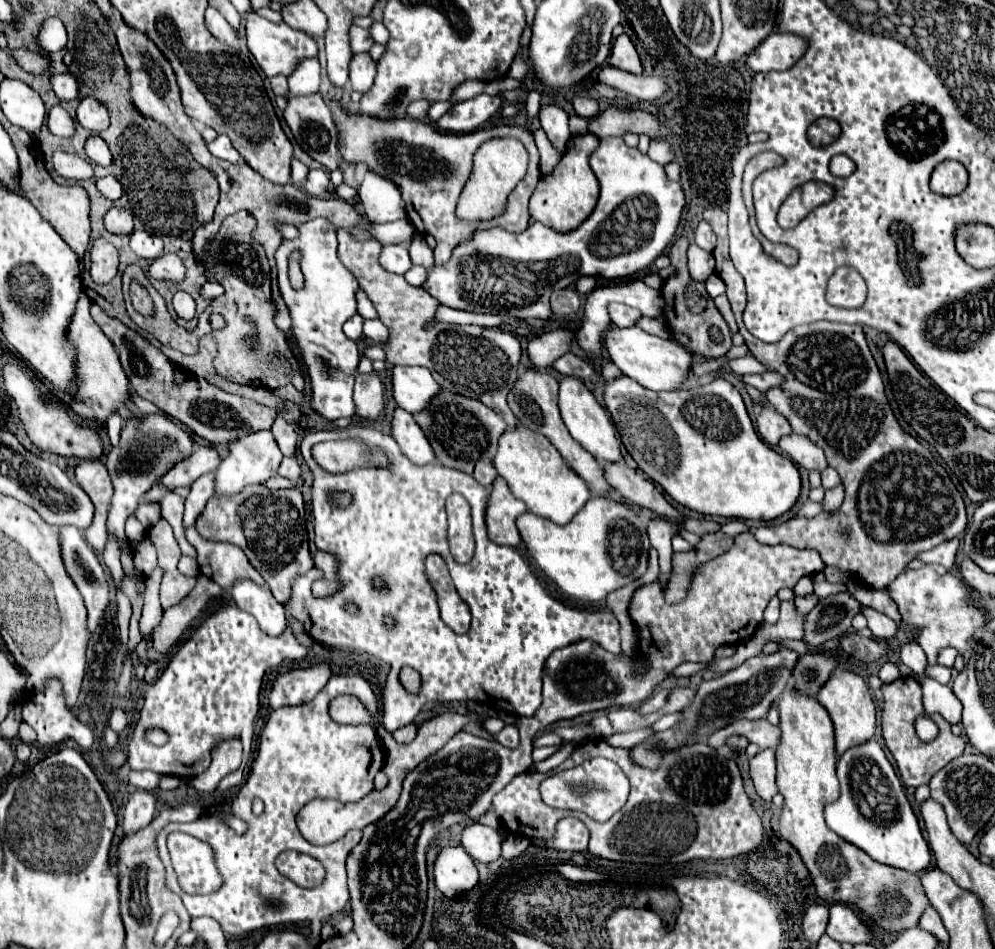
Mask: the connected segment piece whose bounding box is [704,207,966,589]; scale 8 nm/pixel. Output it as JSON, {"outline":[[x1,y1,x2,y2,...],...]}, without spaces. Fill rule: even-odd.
{"outline":[[710,207,704,211,704,221,710,223,712,231,716,233,716,271,720,279,726,283,726,297,730,299,736,323,740,327,740,335,746,341,748,351,770,371,776,371,784,377,784,383,780,387,770,387,766,391,766,401,784,415,796,435,804,435,812,439,818,447,824,449,828,465,838,471,844,483,844,503,838,513,834,515,818,515,812,519,788,519,780,525,764,525,756,529,756,539,764,545,778,545,786,543,798,549,814,549,820,555,824,555,826,565,834,565,838,569,850,571,858,579,862,579,864,585,872,589,886,589,896,575,900,575,906,565,916,557,920,551,928,551,942,541,948,541,952,537,958,537,966,529,966,509,962,495,958,493,956,485,948,477,946,469,936,461,936,457,930,453,930,449,920,443,918,439,910,437,898,423,886,393,884,393,884,381,878,373,876,361,868,349,868,343,864,339,864,331,860,325,844,325,844,323,830,323,830,321,816,321,808,323,804,327,794,327,784,339,778,343,764,343,750,335,742,323,742,313,746,307,746,291,744,291,744,279,736,271,736,267,730,261,728,255,728,231,726,223,728,217,720,207],[862,485,864,485,864,507,858,505,862,497]]}

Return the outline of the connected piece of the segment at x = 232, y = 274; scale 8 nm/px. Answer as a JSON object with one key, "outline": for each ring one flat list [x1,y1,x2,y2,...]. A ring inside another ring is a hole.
{"outline":[[240,211,224,221,220,227,218,239,210,241,210,257,208,257,208,273,214,277,218,283,224,285,226,293,222,297,216,297,212,305,200,315,198,321,198,335,212,335,218,341,218,355,214,359,214,367,220,377,226,377,234,383,252,385,256,387,264,386,268,389,284,387,289,383,302,392,305,387,303,372,299,371,296,355,292,353,292,344,289,343,286,333,280,331,274,323,276,317,276,305,272,301,270,293,270,265,264,253,264,247,252,237,252,231,256,229,256,219,248,215,246,211],[220,313,224,317,224,327,214,331,210,327,210,315],[254,335,256,341,248,343,246,337],[282,353,291,369,290,376,285,370,286,361,274,356],[274,357,273,367,263,364,259,367,260,360]]}

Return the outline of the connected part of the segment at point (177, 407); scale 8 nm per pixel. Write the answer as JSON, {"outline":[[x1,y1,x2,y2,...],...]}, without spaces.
{"outline":[[104,311,98,313,98,325,106,331,106,337,112,341,116,347,122,367,128,373,130,383,134,385,134,391,142,397,158,405,162,411,172,415,176,421,186,425,192,433,198,437,210,441,210,443,220,443,226,445,232,439,242,439,248,433,270,429,278,413,270,407,264,407,252,399,240,397,240,395,230,395,222,389,212,389,212,385,196,377,192,373,186,375,186,381,180,385,172,385,172,359,166,357,160,349,156,349,148,339,144,339,140,333,132,331,124,323,110,319]]}

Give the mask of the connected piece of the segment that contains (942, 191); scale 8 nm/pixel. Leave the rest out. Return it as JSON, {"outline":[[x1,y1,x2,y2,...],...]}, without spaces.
{"outline":[[942,161,934,167,930,189,938,195,960,195,968,187,968,171,960,161]]}

